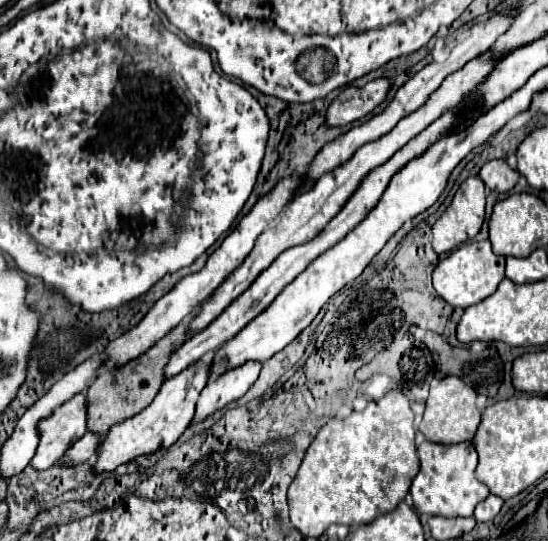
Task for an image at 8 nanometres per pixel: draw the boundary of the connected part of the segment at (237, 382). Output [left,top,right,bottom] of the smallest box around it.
[190,362,260,424]

